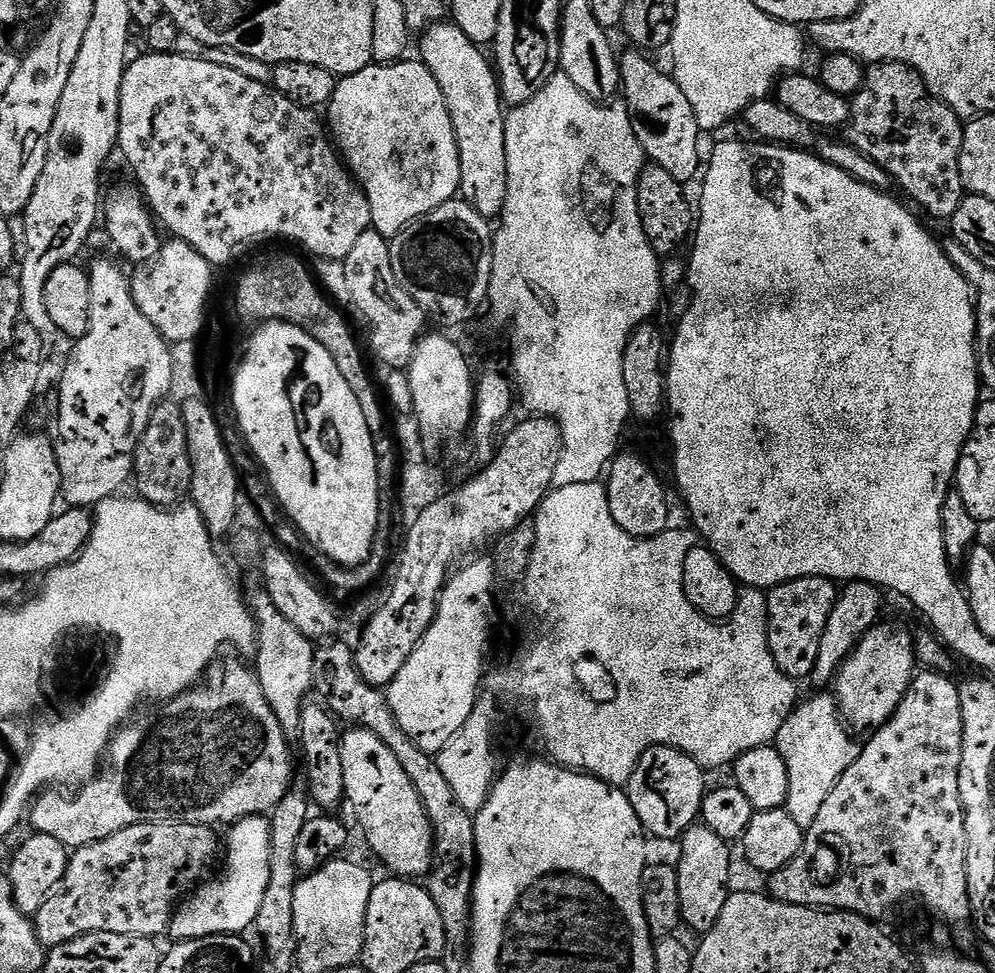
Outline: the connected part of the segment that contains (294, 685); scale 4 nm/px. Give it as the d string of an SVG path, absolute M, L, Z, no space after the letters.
M256 586L246 599L252 616L256 620L256 646L254 671L262 686L262 694L266 694L266 702L270 710L274 710L274 718L278 718L278 726L289 734L299 733L302 726L302 710L313 695L316 679L314 678L314 658L317 645L294 626L286 618L282 618L282 610L274 606L274 598L262 586Z

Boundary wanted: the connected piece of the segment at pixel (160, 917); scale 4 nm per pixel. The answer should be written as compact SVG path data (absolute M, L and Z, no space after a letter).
M138 822L134 826L126 826L126 830L118 830L118 834L110 834L110 838L102 838L93 844L87 844L75 849L68 857L66 874L62 874L62 882L54 886L54 890L42 902L42 910L34 918L36 925L36 937L38 942L46 950L51 950L70 942L79 936L85 936L91 932L105 932L106 934L126 934L134 938L160 938L167 933L172 926L172 915L176 913L178 905L195 889L205 883L217 871L218 861L222 856L222 840L216 837L217 829L207 824L173 824L171 822Z

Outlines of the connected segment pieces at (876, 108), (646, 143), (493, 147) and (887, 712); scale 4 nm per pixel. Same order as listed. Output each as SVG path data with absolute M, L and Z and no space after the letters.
M873 64L864 73L864 84L850 100L852 118L847 125L847 143L852 144L878 166L888 171L889 177L910 199L913 205L921 204L932 216L944 222L951 221L964 201L966 189L960 173L960 155L964 124L954 110L932 95L924 80L905 64Z
M631 50L619 57L620 61L620 82L622 85L622 103L628 109L632 118L632 129L640 143L640 149L644 151L645 157L651 163L662 166L676 180L689 182L701 175L702 156L700 160L700 137L702 131L699 128L698 118L695 117L694 107L689 99L679 89L678 82L666 71L663 72L652 60L647 60L645 53L640 50Z
M441 22L425 28L420 40L419 59L434 74L434 82L438 82L438 90L442 90L442 98L448 107L450 122L454 126L458 158L460 159L460 191L459 195L478 214L489 218L499 217L504 211L506 194L508 193L508 171L506 170L506 105L500 94L498 73L483 56L481 45L476 44L455 22Z
M878 622L862 637L856 649L848 655L846 662L840 667L840 672L834 681L836 707L840 709L843 723L849 729L857 728L860 732L865 731L864 733L882 727L896 713L918 671L916 642L913 633L908 633L900 624L884 623Z

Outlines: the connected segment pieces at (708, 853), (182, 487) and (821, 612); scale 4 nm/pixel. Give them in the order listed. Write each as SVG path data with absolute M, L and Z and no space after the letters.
M697 822L684 831L678 841L680 861L674 867L678 874L678 900L680 902L680 919L688 924L697 934L703 934L718 922L722 906L726 906L730 895L728 883L732 880L732 852L729 841L718 838L702 822Z
M165 398L154 406L150 414L150 422L146 422L146 430L136 444L136 453L132 455L132 474L134 485L138 491L139 499L156 504L160 508L171 508L179 505L192 490L192 463L186 442L186 422L184 410L179 403L175 404L172 398Z
M807 576L797 580L787 580L767 593L768 598L768 645L770 654L782 674L797 682L807 681L814 670L814 662L818 662L818 650L822 643L822 634L826 630L826 621L830 618L830 610L834 610L834 602L838 595L838 584L824 576Z

